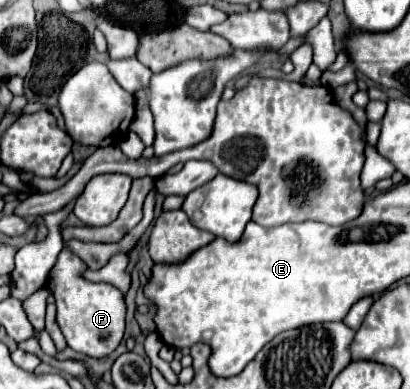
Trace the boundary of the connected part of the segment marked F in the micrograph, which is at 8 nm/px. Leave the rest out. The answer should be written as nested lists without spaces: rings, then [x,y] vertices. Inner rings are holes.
[[[64,245],[64,249],[58,255],[58,261],[48,273],[48,281],[44,287],[50,291],[50,295],[56,301],[56,321],[68,341],[68,345],[82,355],[88,357],[106,357],[112,353],[120,337],[124,335],[124,315],[126,305],[122,301],[122,293],[110,285],[110,283],[92,283],[84,279],[86,263],[78,259],[78,255],[72,255],[70,247]]]

